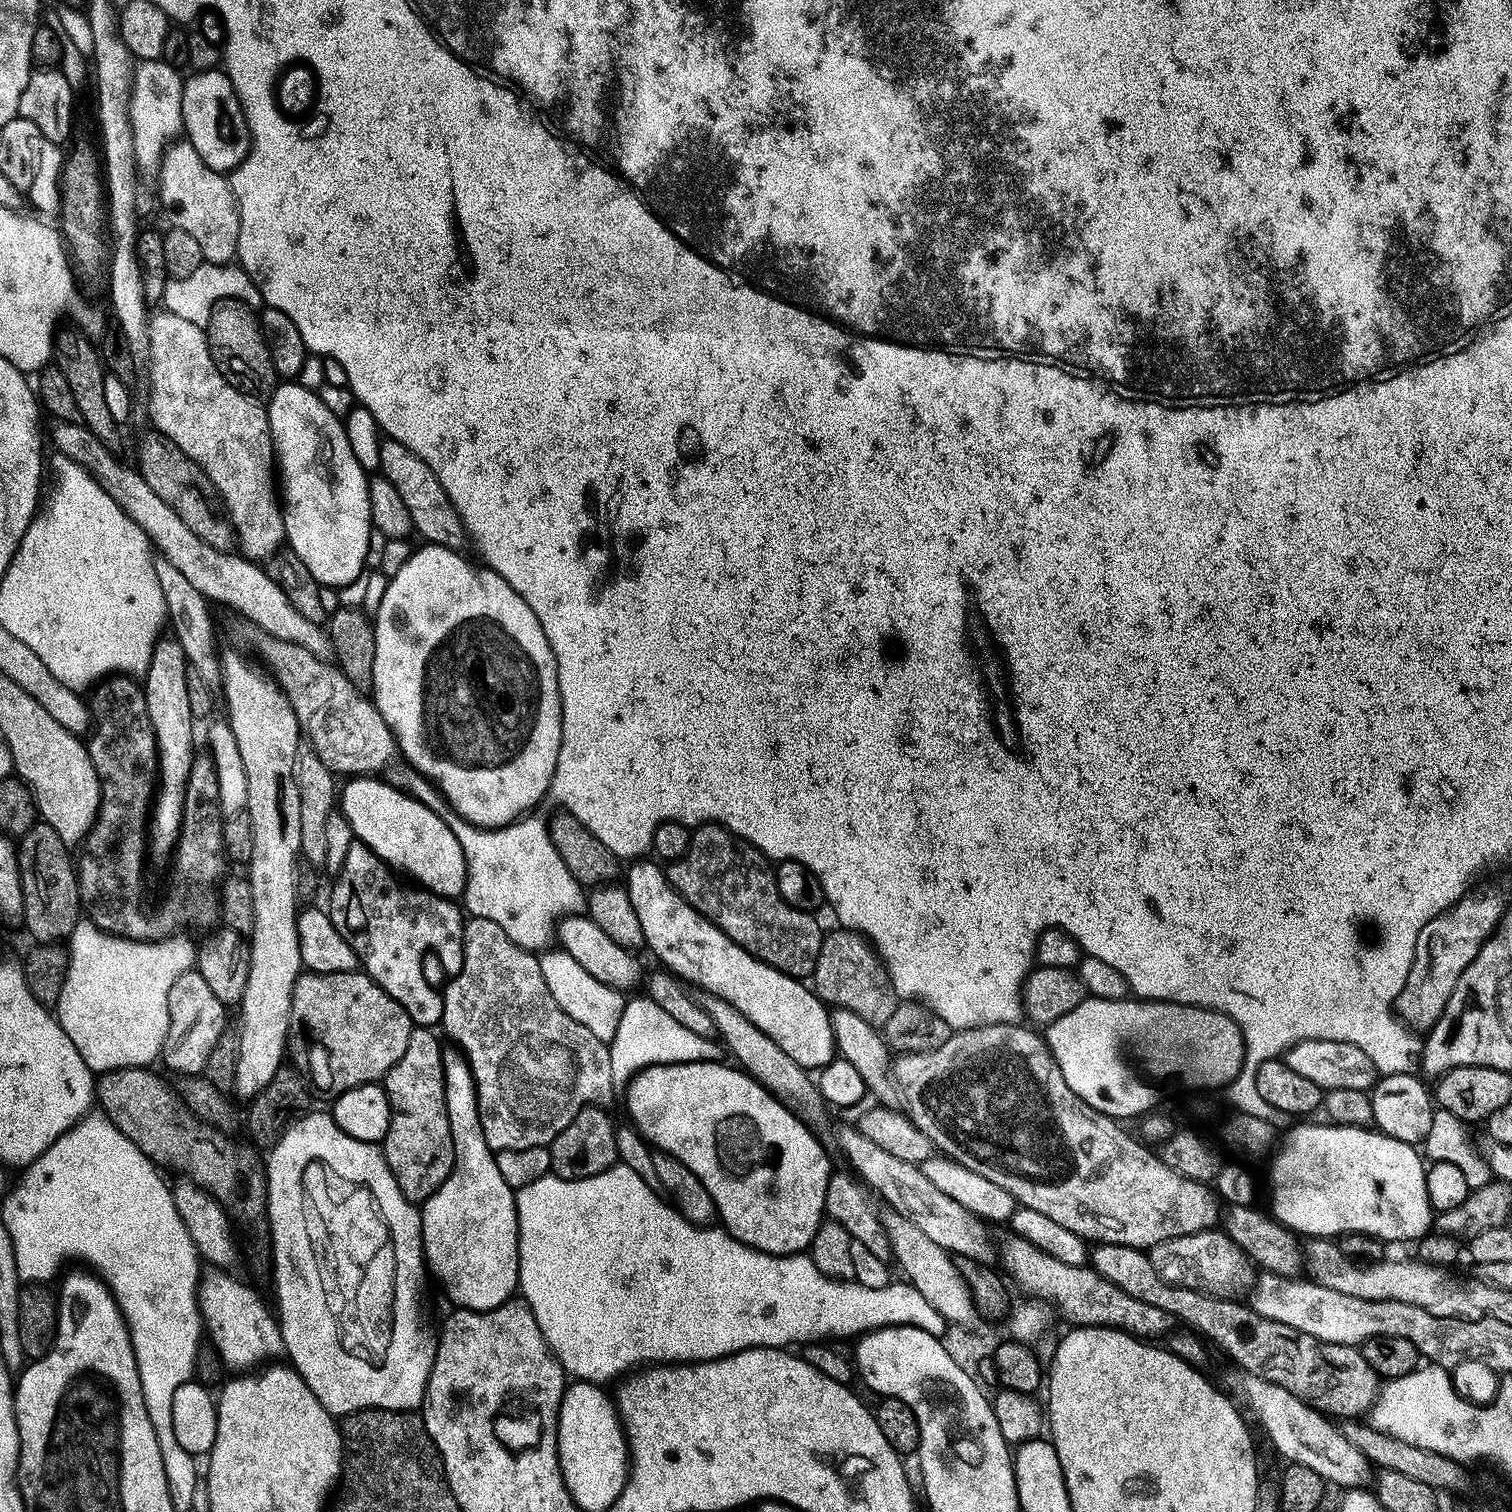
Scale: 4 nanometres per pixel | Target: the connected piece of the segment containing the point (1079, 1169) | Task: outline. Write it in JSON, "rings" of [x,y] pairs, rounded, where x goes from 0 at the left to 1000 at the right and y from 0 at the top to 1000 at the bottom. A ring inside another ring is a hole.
{"rings":[[[673,676],[671,677],[650,677],[646,680],[636,680],[630,682],[630,685],[626,687],[626,689],[623,689],[623,692],[620,692],[618,694],[599,696],[593,698],[589,708],[595,724],[597,726],[597,730],[598,728],[597,735],[603,738],[604,745],[607,745],[607,747],[610,747],[610,750],[615,752],[617,757],[628,767],[634,767],[636,771],[639,771],[639,774],[644,774],[644,776],[649,776],[649,779],[657,782],[659,784],[663,784],[663,787],[665,787],[672,793],[674,798],[687,800],[687,803],[692,803],[692,806],[700,808],[700,811],[705,811],[705,813],[710,813],[710,816],[716,817],[720,821],[729,823],[741,823],[759,827],[771,819],[792,816],[804,813],[808,807],[808,796],[805,789],[798,782],[788,780],[774,774],[774,771],[768,769],[767,764],[756,753],[752,753],[751,751],[749,751],[750,752],[746,751],[745,747],[740,746],[738,744],[740,743],[736,739],[724,734],[724,731],[721,731],[718,728],[713,726],[713,724],[710,724],[710,721],[708,721],[708,718],[705,718],[705,713],[702,713],[702,708],[700,708],[700,702],[695,694],[693,694],[692,687],[688,683],[687,685],[685,683],[687,682],[685,679],[677,680],[676,678],[677,677]],[[677,722],[678,733],[664,733],[666,731],[667,728],[673,727]]]}

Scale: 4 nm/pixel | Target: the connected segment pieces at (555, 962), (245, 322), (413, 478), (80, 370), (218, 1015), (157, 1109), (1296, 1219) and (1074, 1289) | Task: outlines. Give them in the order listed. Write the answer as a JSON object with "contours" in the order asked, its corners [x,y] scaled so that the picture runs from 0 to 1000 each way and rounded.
{"contours":[[[[360,628],[356,630],[358,639],[358,647],[361,647],[361,652],[364,652],[364,657],[366,657],[366,663],[380,673],[380,676],[385,676],[393,687],[399,690],[405,690],[406,684],[409,684],[409,676],[411,676],[411,668],[414,663],[414,659],[409,653],[404,653],[401,649],[393,647],[377,631],[372,628]]],[[[146,198],[139,208],[136,222],[142,242],[144,242],[147,250],[149,250],[152,255],[163,262],[179,263],[184,249],[181,245],[181,239],[179,239],[179,231],[172,218],[170,204],[166,204],[162,198]]],[[[254,290],[252,290],[251,296],[251,314],[257,317],[263,324],[269,337],[271,337],[274,354],[276,355],[278,354],[280,356],[278,358],[286,361],[300,364],[306,363],[307,357],[308,358],[307,347],[302,339],[302,335],[298,332],[292,319],[290,319],[287,311],[284,311],[284,308],[282,308],[282,306],[279,306],[279,303],[274,300],[274,298],[266,295],[266,292]]],[[[41,217],[35,222],[35,240],[36,243],[41,245],[42,251],[46,253],[46,261],[48,261],[49,267],[52,269],[54,280],[69,294],[77,296],[79,292],[79,287],[75,285],[78,283],[78,279],[74,277],[73,271],[71,271],[70,263],[68,263],[70,244],[68,243],[64,233],[60,228],[60,224],[56,220],[52,217],[51,218]]],[[[126,642],[115,647],[112,659],[112,681],[106,696],[107,703],[115,709],[120,709],[121,712],[132,712],[136,705],[136,700],[139,700],[139,694],[142,694],[144,687],[148,683],[148,669],[149,665],[144,663],[132,643]]],[[[87,706],[82,707],[75,707],[74,709],[69,709],[63,714],[63,729],[65,735],[81,747],[99,766],[101,770],[106,773],[114,772],[122,780],[127,781],[131,784],[134,788],[141,791],[146,796],[148,801],[155,808],[155,812],[159,812],[163,817],[167,819],[167,828],[169,830],[169,833],[172,836],[177,837],[179,833],[178,827],[178,815],[177,807],[177,779],[175,778],[176,772],[169,765],[170,763],[166,759],[161,759],[159,757],[155,757],[148,749],[143,747],[144,744],[140,742],[136,742],[132,739],[126,739],[124,741],[122,739],[123,736],[123,730],[118,724],[114,723],[114,720],[105,712],[100,706]]],[[[860,742],[858,746],[854,746],[849,751],[849,755],[843,760],[844,765],[841,767],[841,799],[841,804],[851,812],[862,819],[876,818],[888,819],[894,815],[899,815],[901,817],[908,817],[909,820],[919,821],[918,820],[934,820],[938,821],[940,817],[945,817],[946,810],[948,807],[948,800],[944,794],[943,770],[940,763],[935,757],[930,755],[925,755],[925,753],[919,753],[915,749],[908,747],[907,745],[897,745],[896,744],[886,744],[882,742],[877,743],[865,743],[868,742]]],[[[669,819],[664,827],[663,825],[663,833],[663,831],[665,840],[678,854],[678,858],[695,861],[700,870],[702,868],[705,872],[710,873],[710,876],[740,878],[754,885],[770,885],[776,880],[776,871],[771,869],[771,866],[766,866],[766,864],[761,864],[761,861],[755,861],[745,856],[745,853],[741,853],[737,848],[729,845],[729,843],[721,837],[708,837],[705,835],[700,835],[700,832],[687,827],[687,824],[681,820],[672,819]]]]}

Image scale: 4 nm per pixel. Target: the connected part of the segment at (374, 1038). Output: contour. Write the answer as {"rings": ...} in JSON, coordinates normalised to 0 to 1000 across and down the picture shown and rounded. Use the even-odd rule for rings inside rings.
{"rings":[[[202,642],[194,652],[189,696],[196,708],[202,712],[208,722],[210,720],[212,722],[224,724],[230,720],[253,715],[258,705],[266,700],[273,679],[271,671],[269,671],[267,665],[258,660],[258,657],[255,657],[255,655],[253,655],[253,652],[250,652],[243,643]]]}

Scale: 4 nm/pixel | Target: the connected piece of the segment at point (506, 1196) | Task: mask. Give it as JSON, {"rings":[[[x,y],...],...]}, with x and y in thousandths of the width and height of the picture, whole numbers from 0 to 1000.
{"rings":[[[304,694],[294,696],[294,723],[298,753],[300,753],[300,771],[295,782],[278,799],[280,835],[302,865],[321,868],[339,859],[344,848],[341,788],[335,784],[329,774],[328,763],[321,755],[315,716],[310,700]]]}

